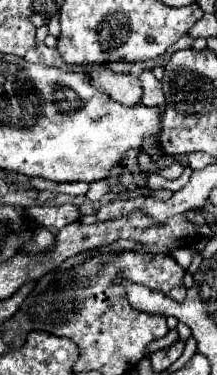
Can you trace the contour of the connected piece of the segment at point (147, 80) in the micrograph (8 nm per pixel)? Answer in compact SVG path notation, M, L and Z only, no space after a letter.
M144 71L140 75L140 81L144 85L144 95L142 95L142 103L146 107L158 107L160 111L164 111L164 93L162 93L162 83L154 77L152 71Z

